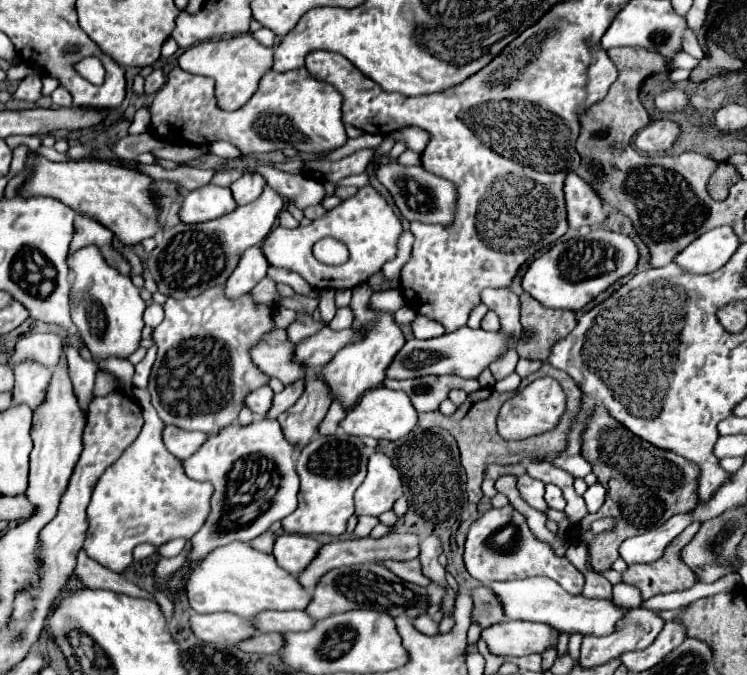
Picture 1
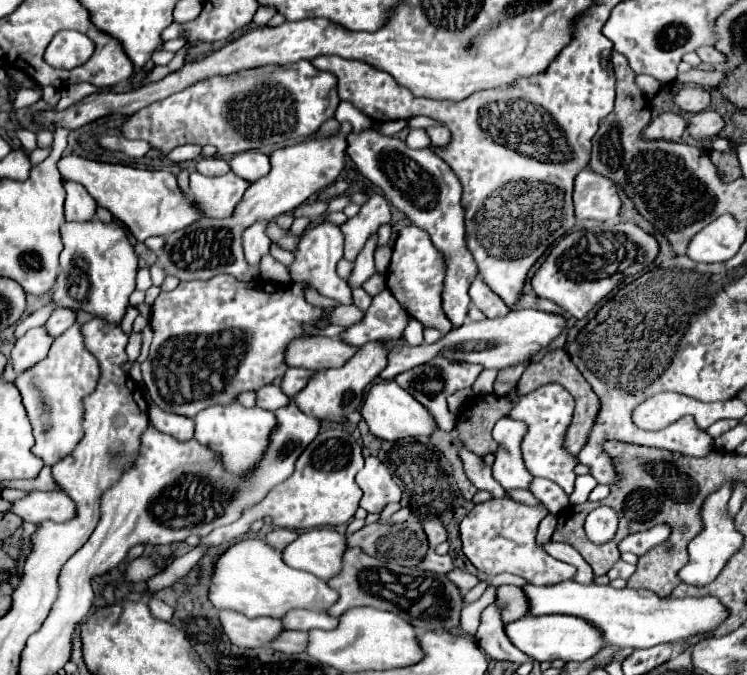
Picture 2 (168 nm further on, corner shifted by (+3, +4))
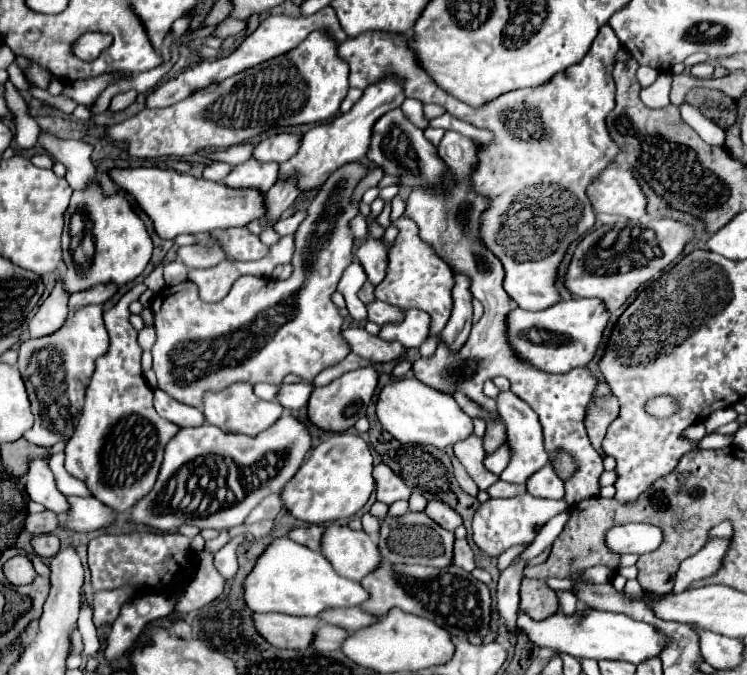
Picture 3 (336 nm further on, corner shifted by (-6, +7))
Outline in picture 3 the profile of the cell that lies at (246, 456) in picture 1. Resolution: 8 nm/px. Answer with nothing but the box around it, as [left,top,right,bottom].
[204,383,284,437]

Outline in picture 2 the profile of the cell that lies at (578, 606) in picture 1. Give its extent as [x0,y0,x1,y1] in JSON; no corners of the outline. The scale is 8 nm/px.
[523,582,729,648]

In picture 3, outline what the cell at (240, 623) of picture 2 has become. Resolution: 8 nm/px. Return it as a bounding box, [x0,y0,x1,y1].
[254,613,320,649]

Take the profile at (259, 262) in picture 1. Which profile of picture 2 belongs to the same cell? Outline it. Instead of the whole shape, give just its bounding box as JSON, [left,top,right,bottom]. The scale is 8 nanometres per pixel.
[243,220,269,268]

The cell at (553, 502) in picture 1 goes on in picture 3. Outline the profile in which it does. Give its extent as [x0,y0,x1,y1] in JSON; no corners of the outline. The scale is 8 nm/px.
[526,465,564,499]

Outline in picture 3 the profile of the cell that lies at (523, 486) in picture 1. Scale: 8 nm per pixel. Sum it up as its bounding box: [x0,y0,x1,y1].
[496,391,548,483]

